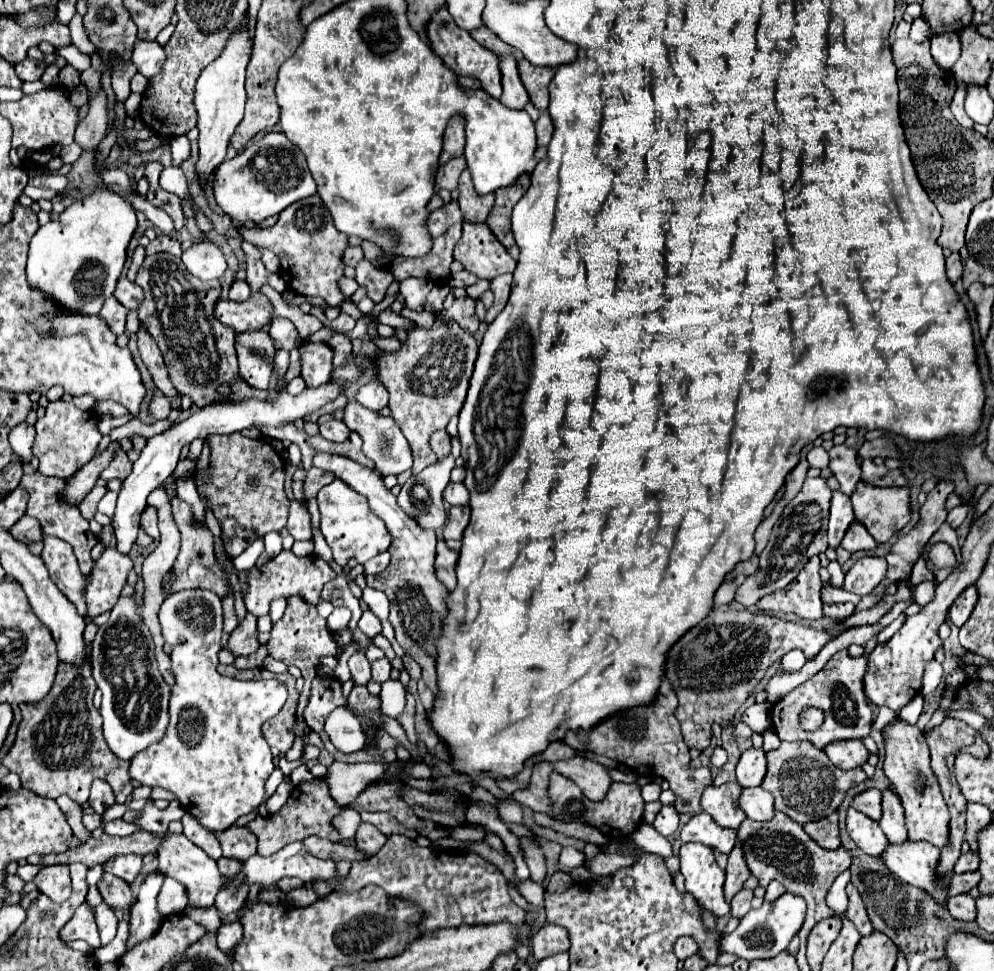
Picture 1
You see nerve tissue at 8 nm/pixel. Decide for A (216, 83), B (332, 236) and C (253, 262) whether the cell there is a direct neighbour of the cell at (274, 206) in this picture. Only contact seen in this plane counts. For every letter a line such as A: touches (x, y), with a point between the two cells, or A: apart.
A: touches (218, 165)
B: touches (296, 201)
C: apart

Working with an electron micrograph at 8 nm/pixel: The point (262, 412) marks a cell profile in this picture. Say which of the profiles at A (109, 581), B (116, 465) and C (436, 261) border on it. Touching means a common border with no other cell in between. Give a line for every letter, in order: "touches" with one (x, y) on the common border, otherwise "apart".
A: touches (121, 552)
B: touches (129, 472)
C: apart

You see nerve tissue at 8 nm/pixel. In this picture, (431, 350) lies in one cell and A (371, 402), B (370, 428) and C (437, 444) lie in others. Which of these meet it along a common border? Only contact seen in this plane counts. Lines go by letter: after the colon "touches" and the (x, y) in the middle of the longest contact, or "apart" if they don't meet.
A: touches (387, 391)
B: touches (406, 438)
C: touches (431, 446)

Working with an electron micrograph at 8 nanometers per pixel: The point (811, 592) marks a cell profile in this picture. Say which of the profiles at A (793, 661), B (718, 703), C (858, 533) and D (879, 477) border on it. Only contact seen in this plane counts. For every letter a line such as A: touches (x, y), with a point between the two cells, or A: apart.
A: apart
B: touches (768, 612)
C: apart
D: apart

